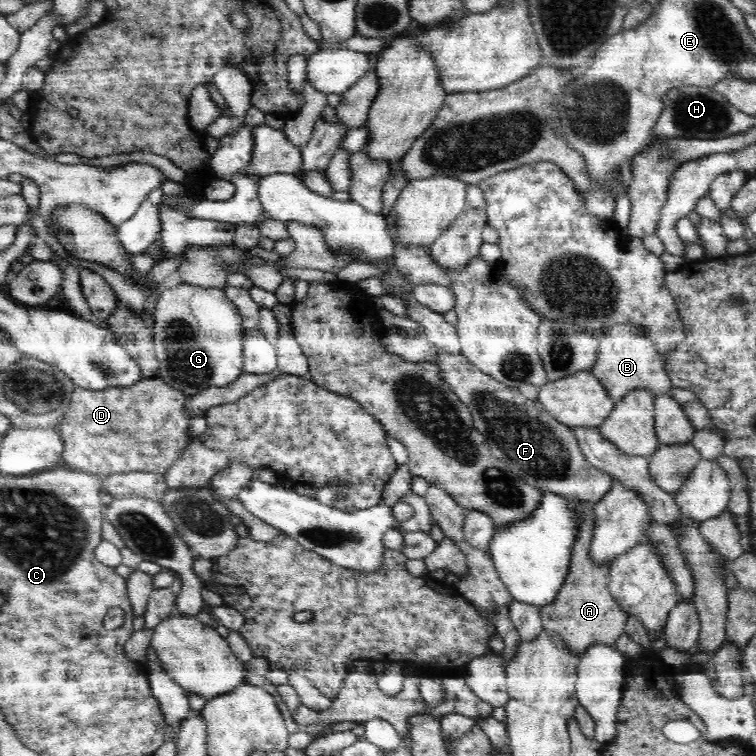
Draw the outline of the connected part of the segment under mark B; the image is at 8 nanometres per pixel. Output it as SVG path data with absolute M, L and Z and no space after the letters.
M620 323L608 328L602 338L599 339L599 353L595 363L591 373L604 385L604 389L608 391L608 394L614 400L619 400L619 398L634 389L648 389L652 395L660 396L670 392L672 388L671 380L663 366L662 357L660 357L660 353L656 352L654 341L648 339L648 335L644 335L638 325Z

